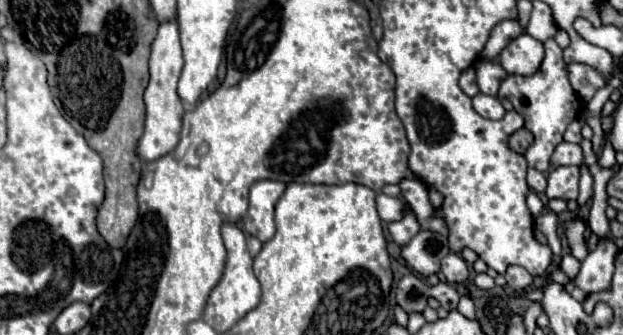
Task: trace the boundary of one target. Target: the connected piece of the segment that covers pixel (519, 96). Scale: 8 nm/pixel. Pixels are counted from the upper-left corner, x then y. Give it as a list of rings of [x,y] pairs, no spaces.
[[[553,38],[543,42],[545,46],[545,58],[535,76],[507,76],[499,88],[499,98],[511,100],[513,108],[525,118],[525,128],[533,134],[533,144],[529,146],[525,158],[531,168],[537,168],[541,172],[549,170],[549,158],[555,150],[555,146],[563,140],[563,132],[567,124],[577,116],[579,112],[579,98],[575,96],[569,80],[567,70],[563,62],[563,50],[557,46]]]

